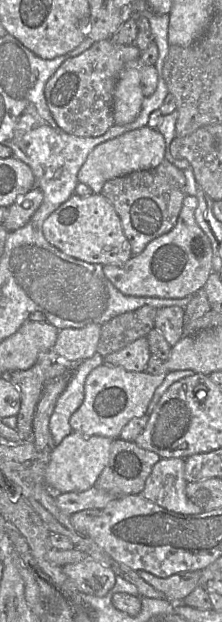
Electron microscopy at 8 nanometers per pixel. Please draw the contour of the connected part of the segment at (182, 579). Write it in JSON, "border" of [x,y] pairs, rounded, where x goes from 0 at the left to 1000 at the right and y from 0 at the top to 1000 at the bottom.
{"border":[[[910,916],[797,921],[752,929],[707,928],[662,918],[613,918],[622,924],[739,955],[775,969],[815,969],[838,958],[896,942]]]}

